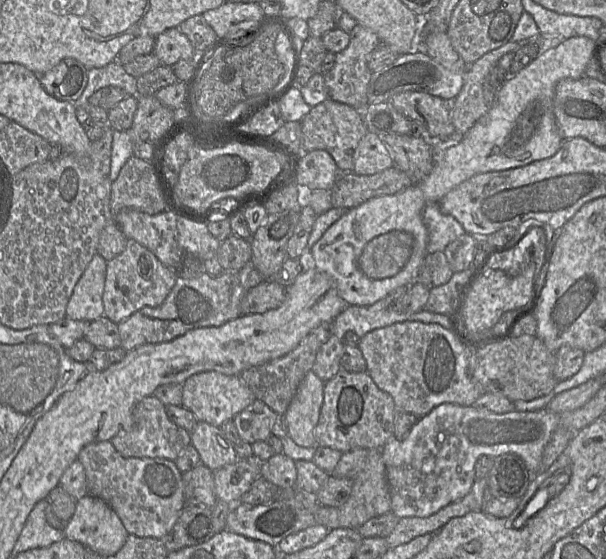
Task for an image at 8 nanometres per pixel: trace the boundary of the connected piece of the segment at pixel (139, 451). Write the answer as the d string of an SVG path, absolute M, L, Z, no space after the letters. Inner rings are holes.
M153 394L142 398L132 409L132 427L121 429L111 442L116 450L127 458L165 458L175 461L185 447L191 445L190 434L173 423L165 405Z

